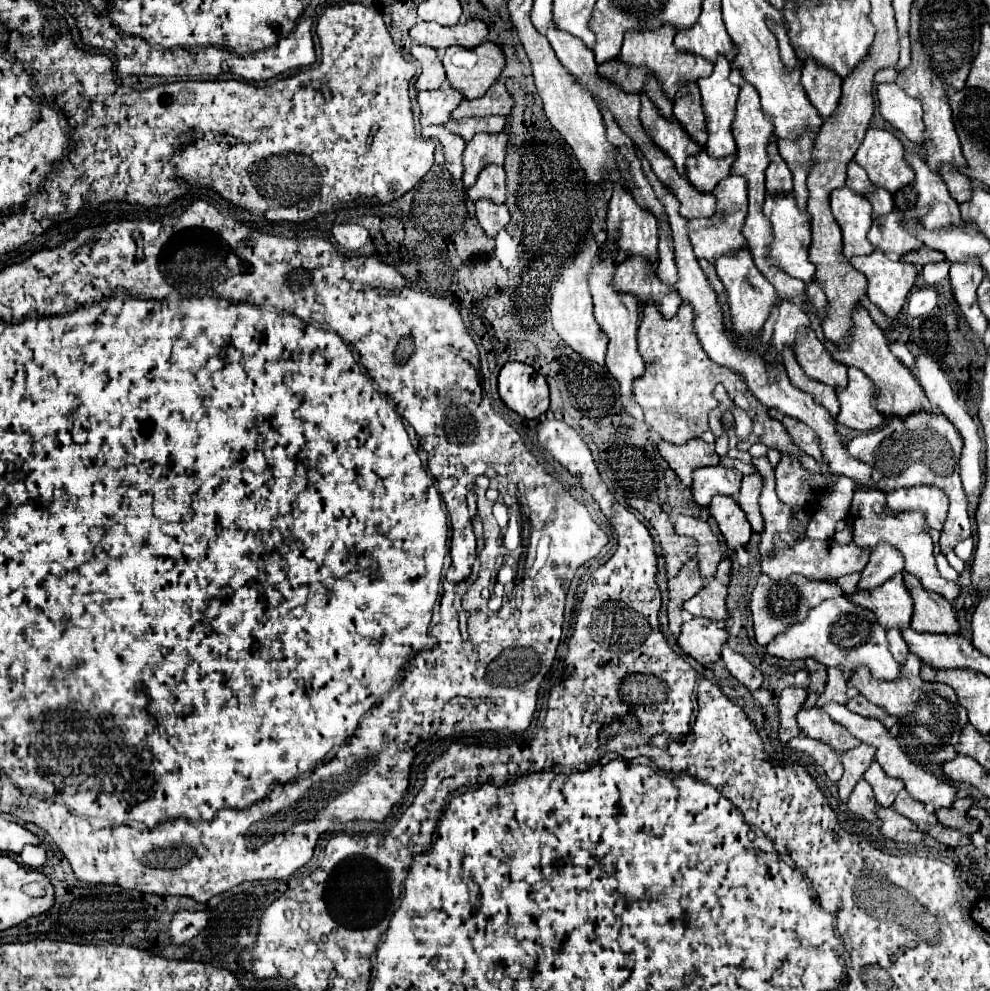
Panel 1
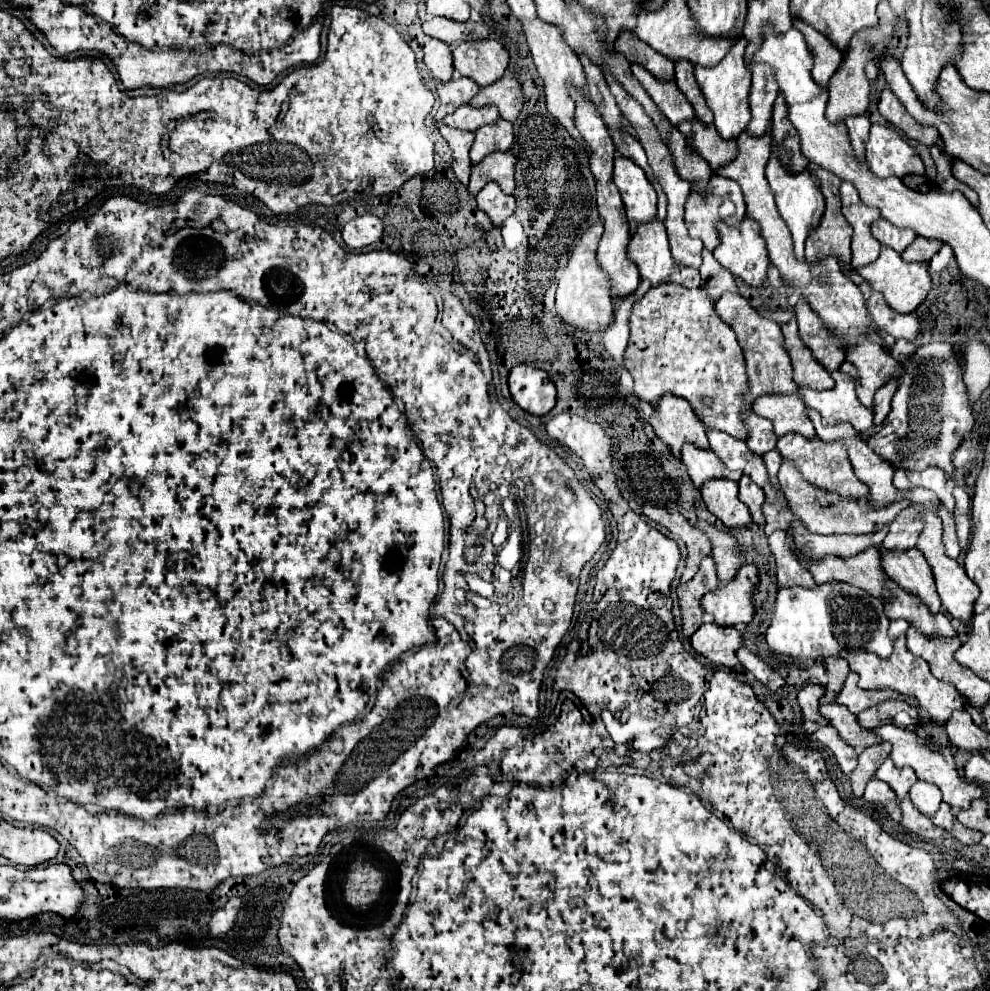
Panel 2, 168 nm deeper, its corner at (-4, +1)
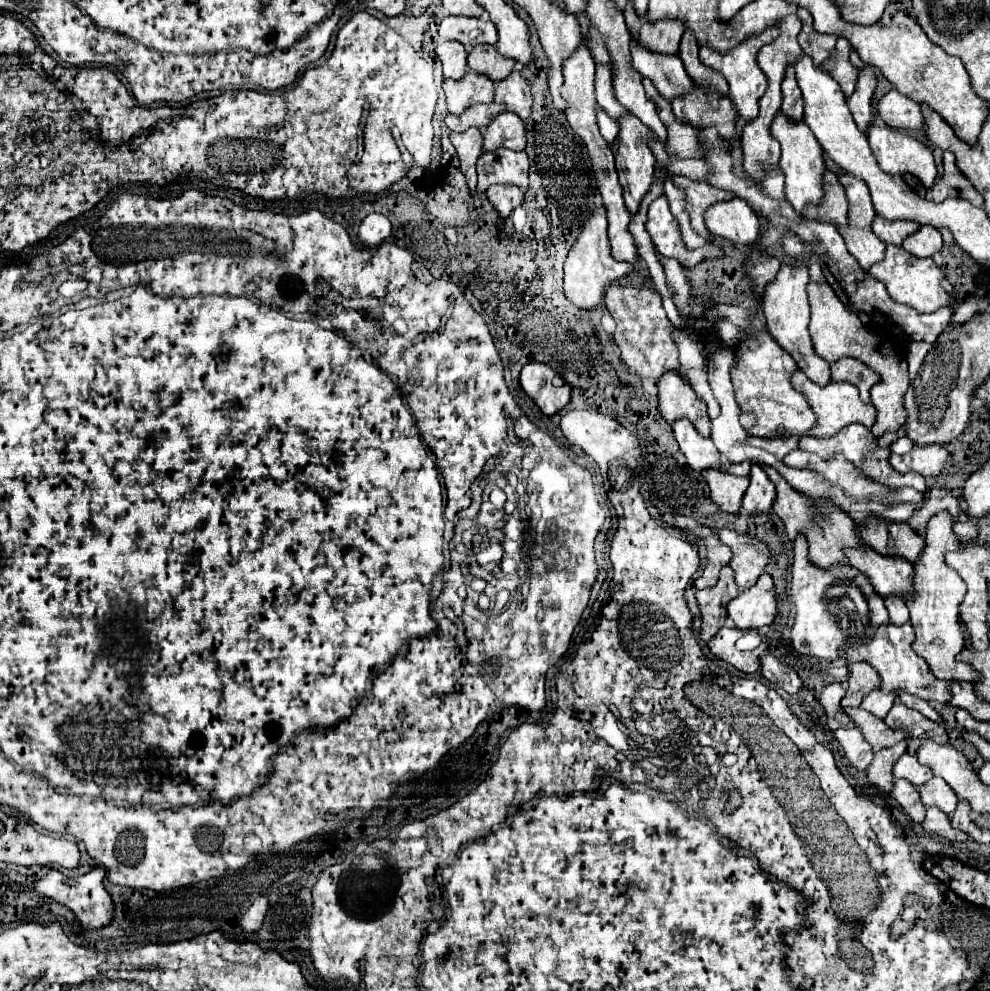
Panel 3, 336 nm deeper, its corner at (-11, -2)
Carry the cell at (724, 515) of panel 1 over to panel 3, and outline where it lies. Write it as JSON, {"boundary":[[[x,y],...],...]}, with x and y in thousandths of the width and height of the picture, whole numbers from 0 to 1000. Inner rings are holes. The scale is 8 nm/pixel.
{"boundary":[[[714,473],[710,477],[712,485],[718,491],[718,504],[734,518],[746,518],[748,514],[748,504],[757,491],[757,481],[744,481],[744,479],[734,479],[726,477],[724,473]]]}

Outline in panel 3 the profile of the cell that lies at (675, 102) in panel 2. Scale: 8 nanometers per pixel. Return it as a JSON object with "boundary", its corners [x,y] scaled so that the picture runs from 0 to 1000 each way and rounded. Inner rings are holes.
{"boundary":[[[637,39],[637,58],[639,68],[649,78],[656,78],[674,102],[700,90],[700,82],[690,70],[690,62],[686,62],[686,58],[654,53],[652,49],[645,49],[645,45],[641,45],[641,39]]]}

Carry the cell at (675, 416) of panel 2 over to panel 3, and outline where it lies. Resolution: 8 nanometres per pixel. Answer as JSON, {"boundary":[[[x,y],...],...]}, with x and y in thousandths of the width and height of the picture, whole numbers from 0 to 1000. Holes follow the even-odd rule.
{"boundary":[[[672,376],[664,384],[664,391],[666,413],[674,427],[680,427],[686,421],[694,421],[710,441],[716,441],[718,423],[714,419],[714,409],[686,376]]]}

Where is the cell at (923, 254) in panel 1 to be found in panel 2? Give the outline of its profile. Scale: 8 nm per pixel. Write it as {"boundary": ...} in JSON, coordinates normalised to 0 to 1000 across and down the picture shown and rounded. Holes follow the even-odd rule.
{"boundary":[[[927,238],[921,248],[917,248],[917,252],[911,254],[911,260],[915,264],[925,264],[925,262],[939,262],[947,252],[949,252],[952,244],[949,242],[937,242],[937,240],[931,240]]]}

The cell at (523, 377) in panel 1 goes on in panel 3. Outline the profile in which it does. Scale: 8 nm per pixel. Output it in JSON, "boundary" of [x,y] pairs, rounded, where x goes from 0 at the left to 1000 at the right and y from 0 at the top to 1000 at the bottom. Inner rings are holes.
{"boundary":[[[532,366],[526,372],[526,391],[528,395],[544,409],[551,419],[565,417],[577,403],[577,388],[561,391],[561,374],[551,366]]]}

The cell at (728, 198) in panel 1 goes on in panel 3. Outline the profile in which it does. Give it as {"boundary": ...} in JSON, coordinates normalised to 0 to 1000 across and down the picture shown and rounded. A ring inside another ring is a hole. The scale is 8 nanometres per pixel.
{"boundary":[[[682,179],[684,187],[690,187],[690,195],[694,195],[694,215],[698,219],[698,229],[712,241],[718,241],[718,235],[712,229],[710,223],[710,215],[716,207],[726,205],[726,203],[734,203],[738,199],[742,199],[736,193],[724,191],[720,187],[716,187],[714,183],[700,183],[696,179]]]}

